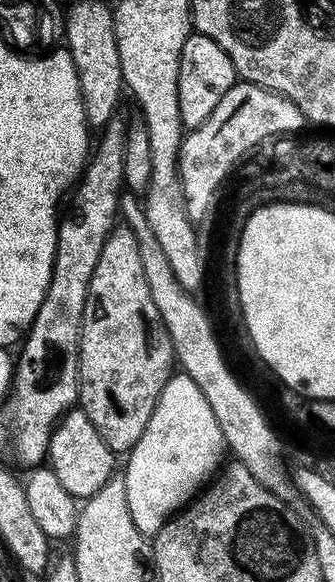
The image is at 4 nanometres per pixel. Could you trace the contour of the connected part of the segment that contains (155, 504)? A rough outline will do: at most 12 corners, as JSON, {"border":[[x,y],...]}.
{"border":[[183,371],[124,469],[154,537],[221,468],[221,426]]}

